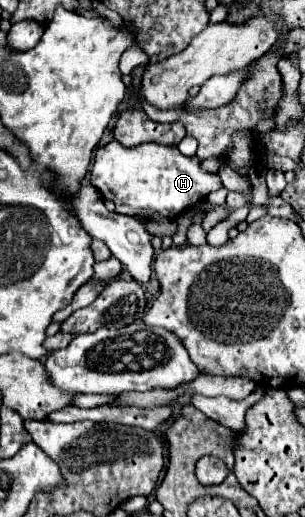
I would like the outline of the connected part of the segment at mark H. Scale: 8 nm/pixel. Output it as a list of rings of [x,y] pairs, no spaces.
[[[113,140],[97,150],[95,164],[91,168],[91,184],[105,200],[111,200],[121,214],[137,216],[145,214],[145,210],[153,210],[153,214],[177,218],[181,212],[203,202],[211,192],[219,190],[221,178],[219,174],[203,170],[197,156],[187,158],[175,146],[139,144],[127,148]]]

